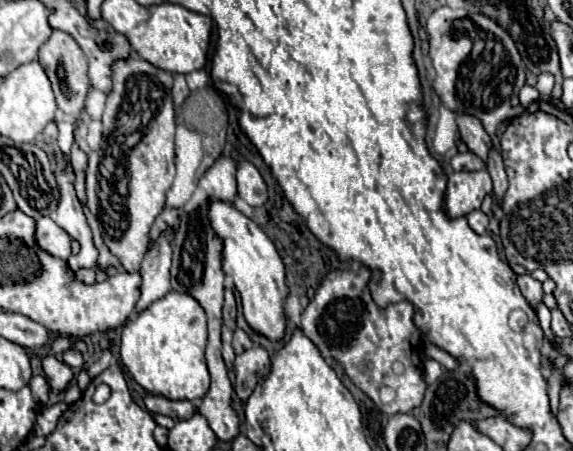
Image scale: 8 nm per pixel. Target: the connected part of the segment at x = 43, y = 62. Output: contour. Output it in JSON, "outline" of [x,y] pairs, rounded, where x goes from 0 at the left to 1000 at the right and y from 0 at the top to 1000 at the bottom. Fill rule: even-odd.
{"outline":[[[91,67],[87,84],[66,106],[66,133],[70,133],[70,146],[77,151],[80,169],[91,182],[91,200],[94,200],[101,235],[119,253],[136,257],[147,235],[147,217],[150,217],[154,191],[157,191],[157,177],[150,164],[154,142],[150,142],[150,124],[147,124],[143,106],[133,98],[133,89],[122,75],[108,71],[108,67]]]}

